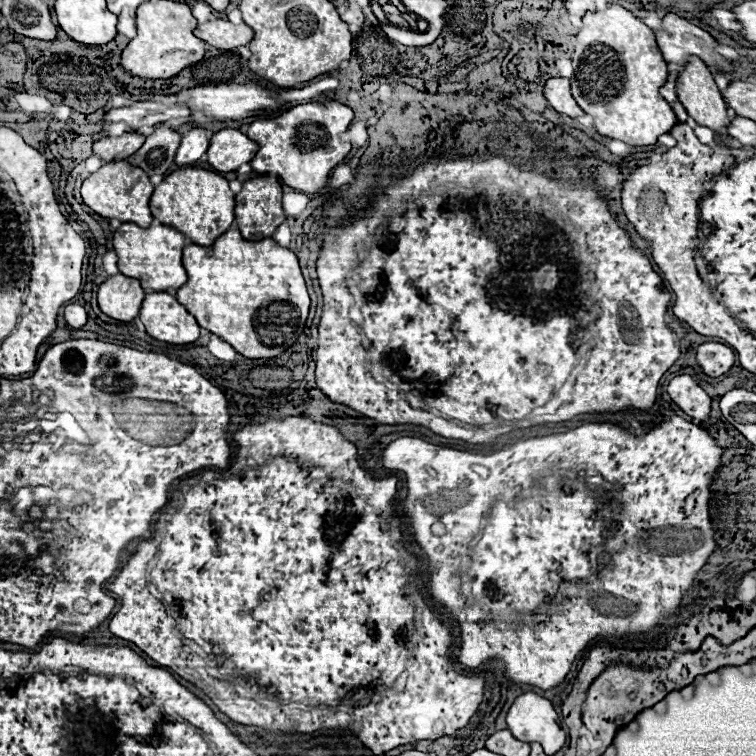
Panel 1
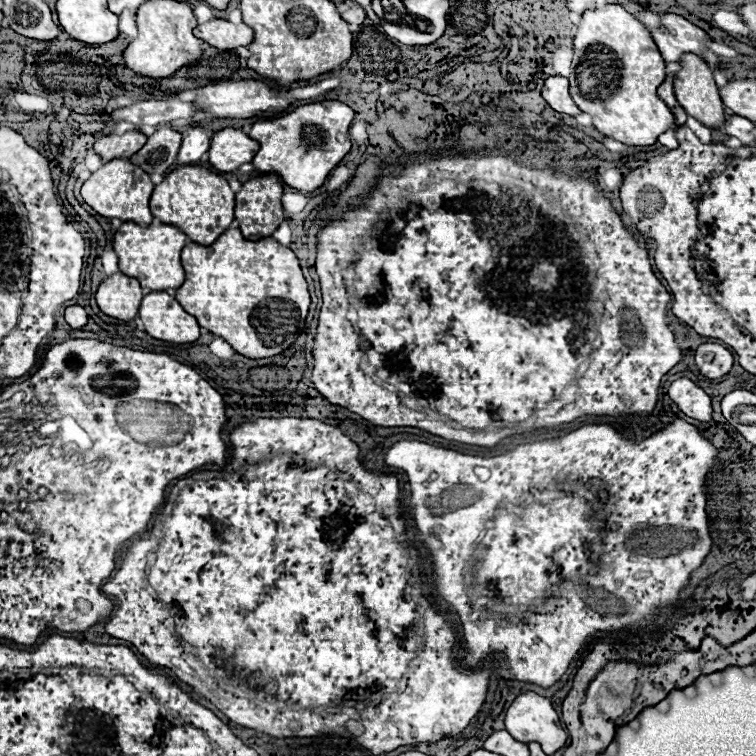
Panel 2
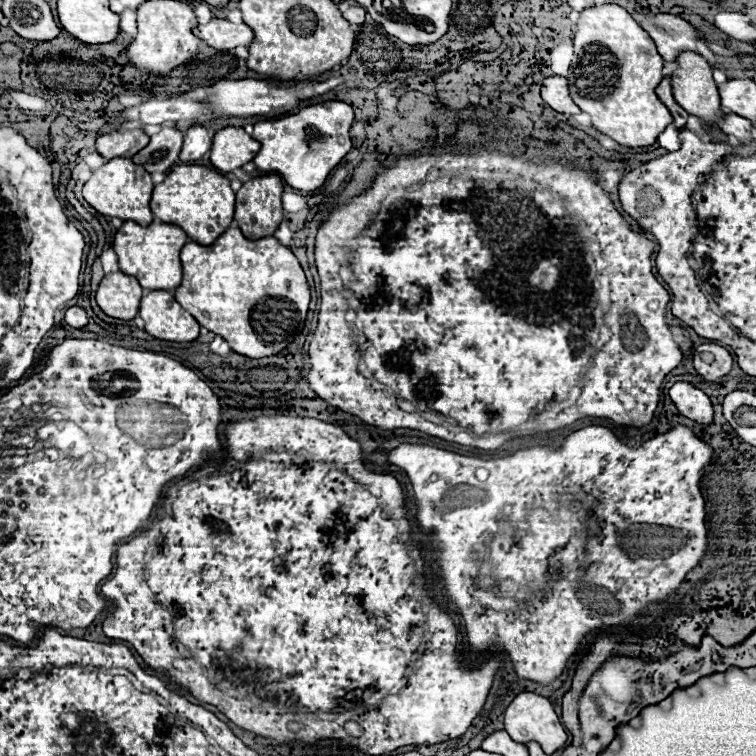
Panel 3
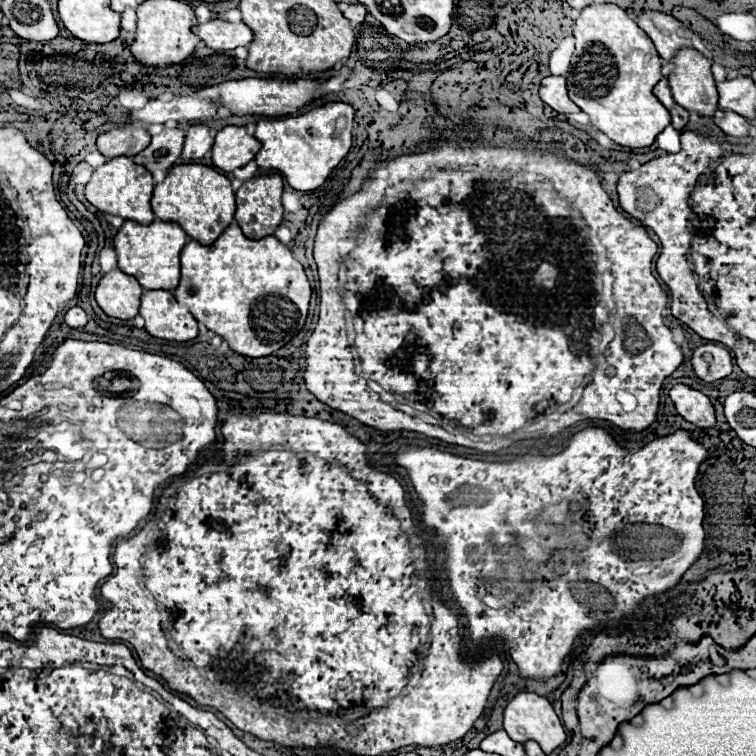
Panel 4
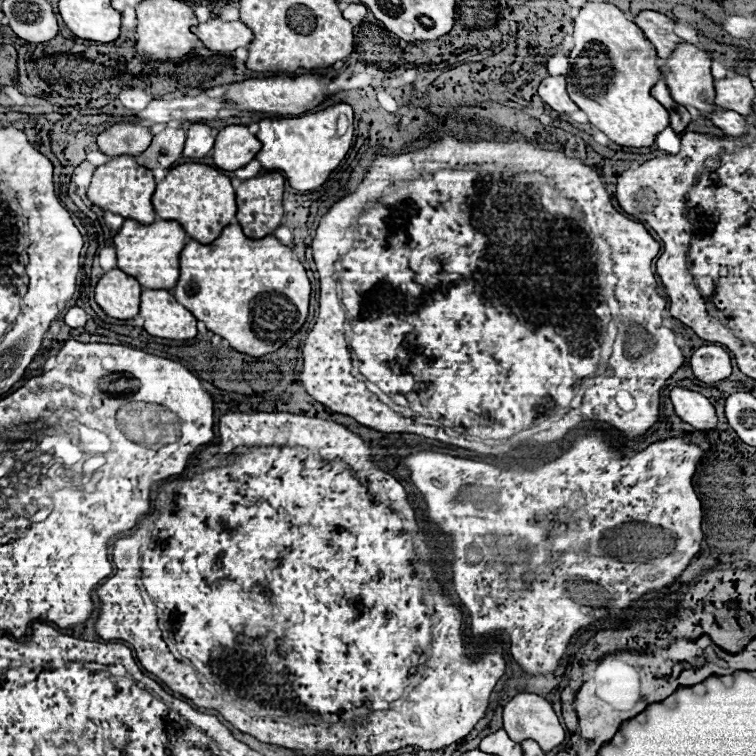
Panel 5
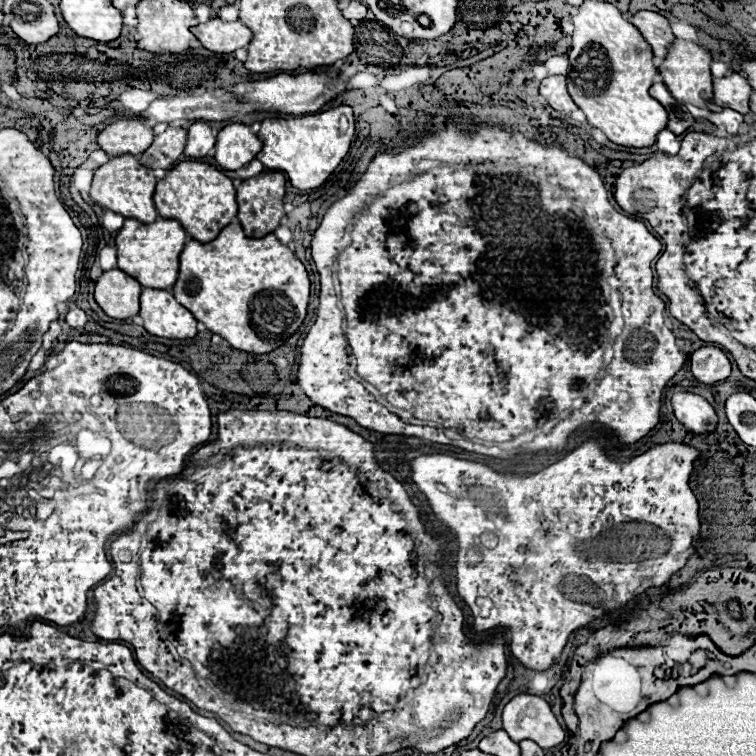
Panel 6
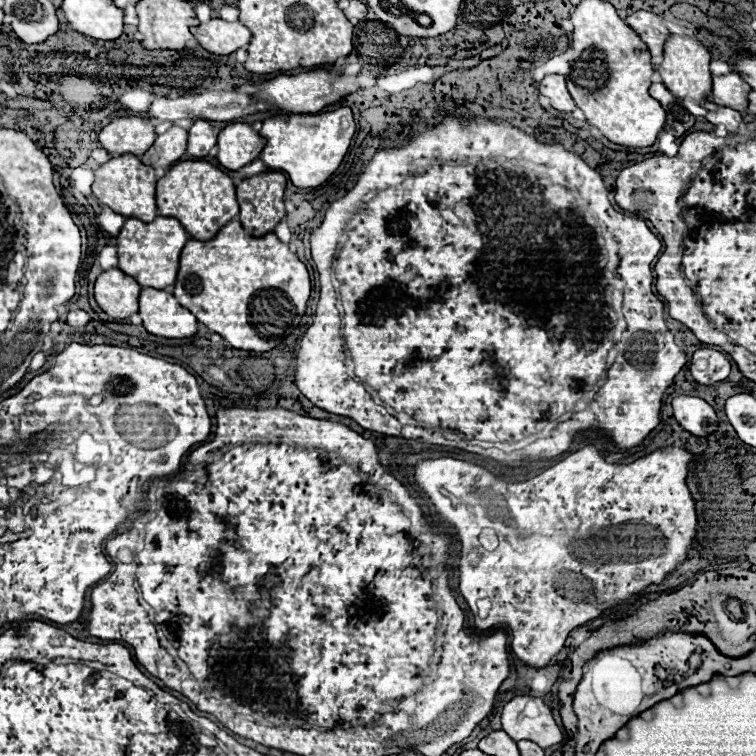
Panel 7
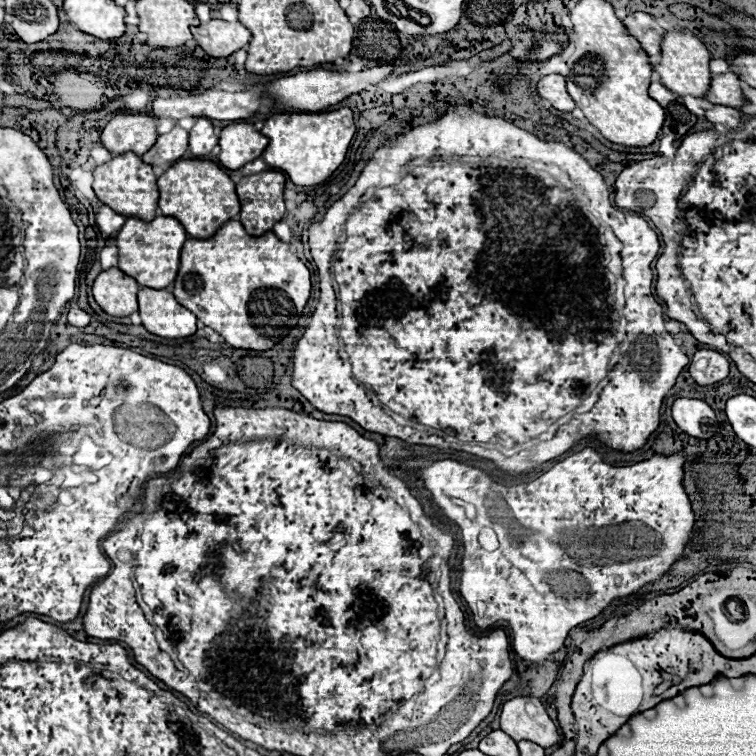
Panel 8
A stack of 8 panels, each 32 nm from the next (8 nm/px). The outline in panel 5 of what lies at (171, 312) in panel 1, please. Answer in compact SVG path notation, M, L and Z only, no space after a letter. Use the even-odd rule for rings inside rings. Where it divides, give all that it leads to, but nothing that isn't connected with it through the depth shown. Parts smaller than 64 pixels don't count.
M144 290L140 316L144 318L144 330L158 338L190 340L198 332L196 318L168 290Z

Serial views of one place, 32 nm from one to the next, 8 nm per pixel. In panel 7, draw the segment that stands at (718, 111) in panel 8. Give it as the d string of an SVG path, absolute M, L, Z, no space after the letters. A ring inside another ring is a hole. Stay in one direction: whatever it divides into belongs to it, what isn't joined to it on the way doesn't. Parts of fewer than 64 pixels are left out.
M720 106L718 110L710 110L706 118L712 124L716 124L716 126L724 124L730 134L736 134L740 130L740 126L742 126L742 114L736 112L736 110L732 110L732 108L724 108L724 106Z

